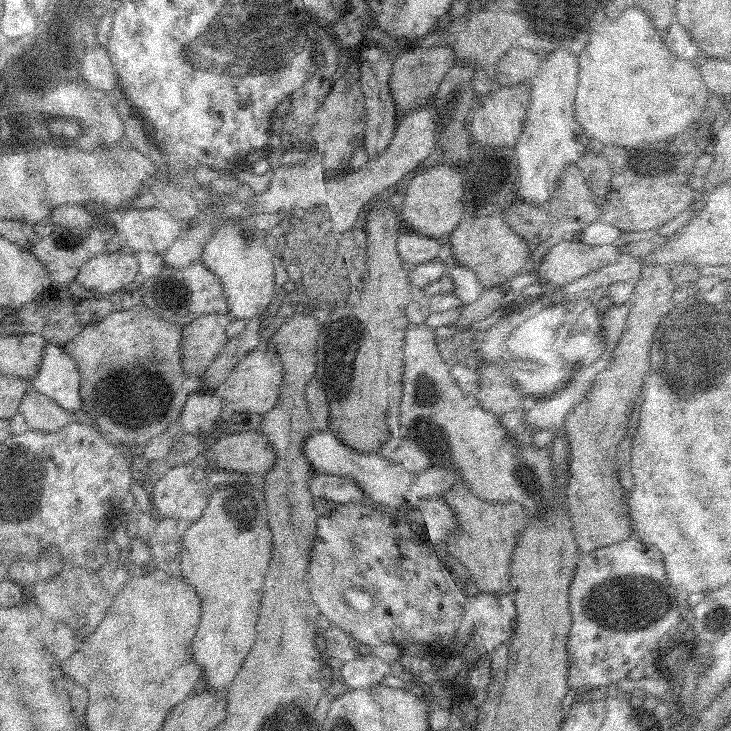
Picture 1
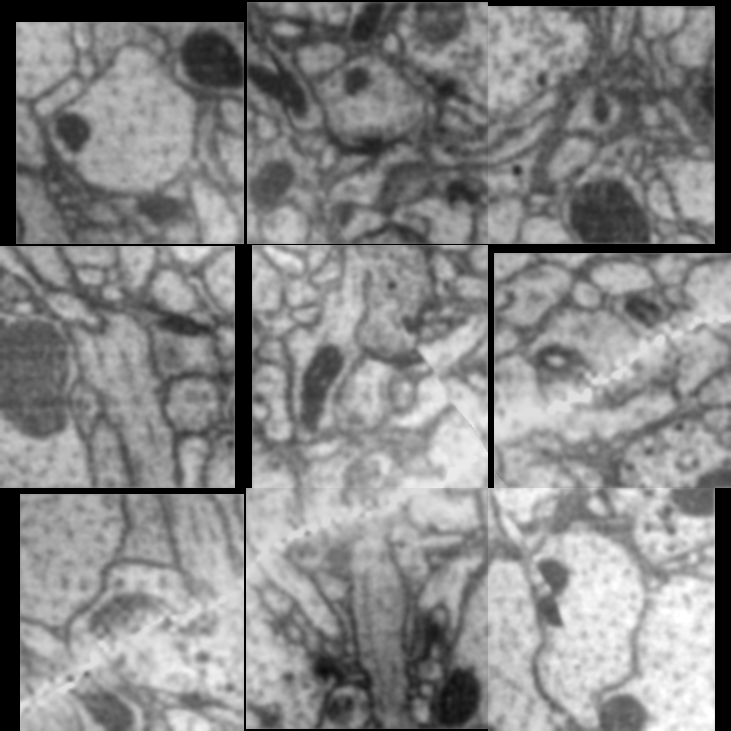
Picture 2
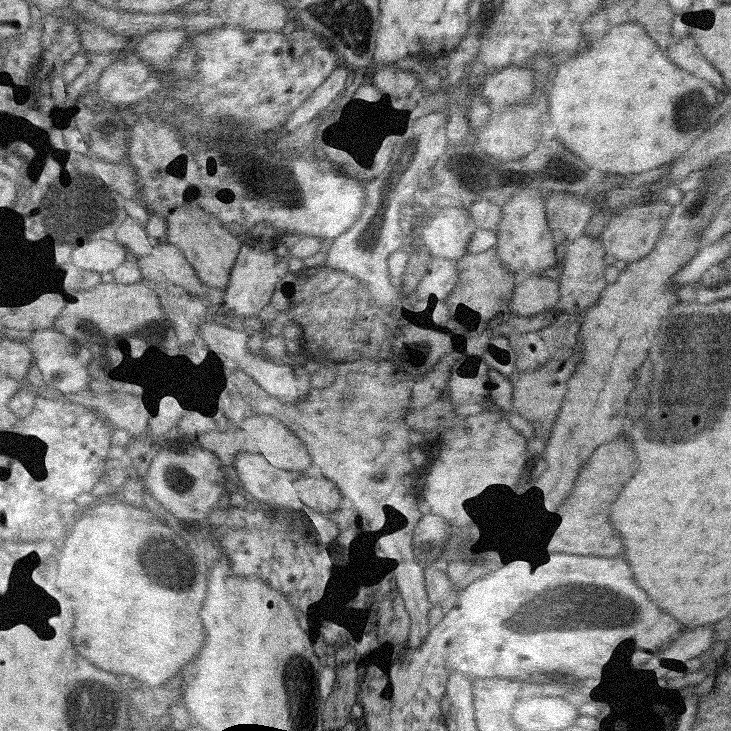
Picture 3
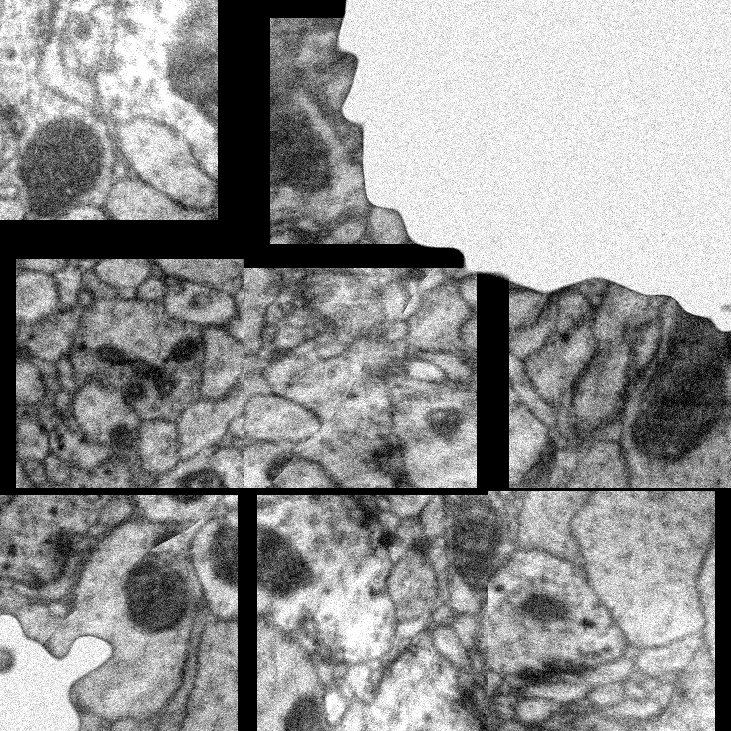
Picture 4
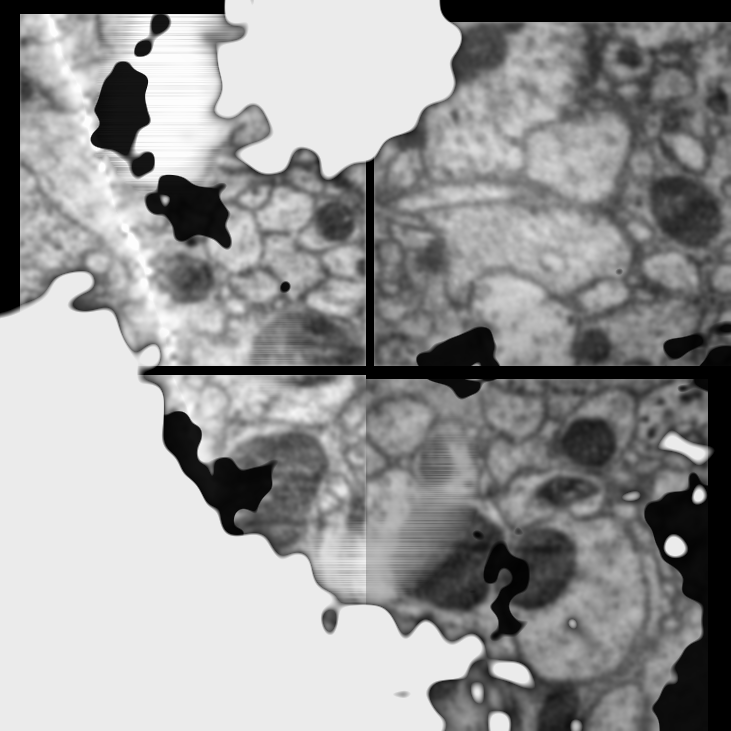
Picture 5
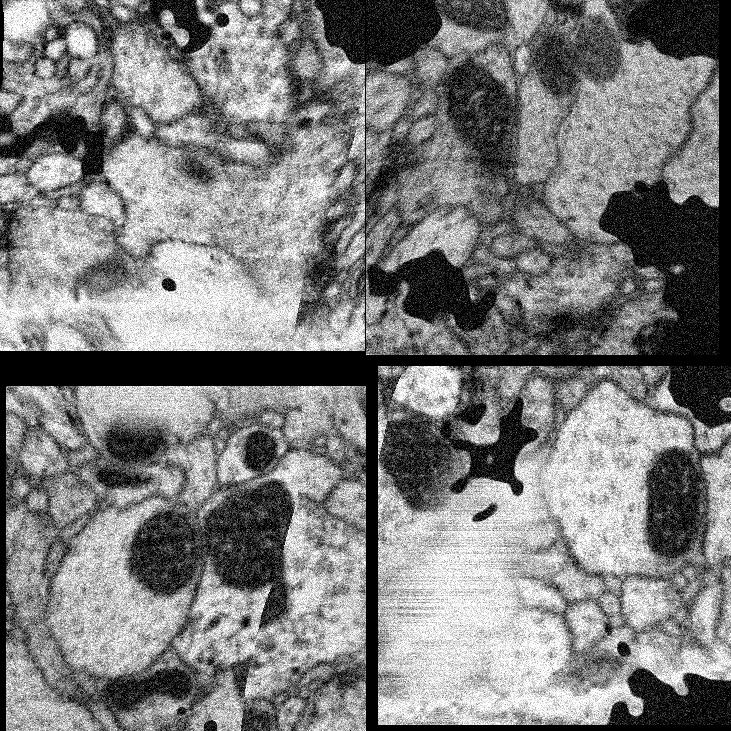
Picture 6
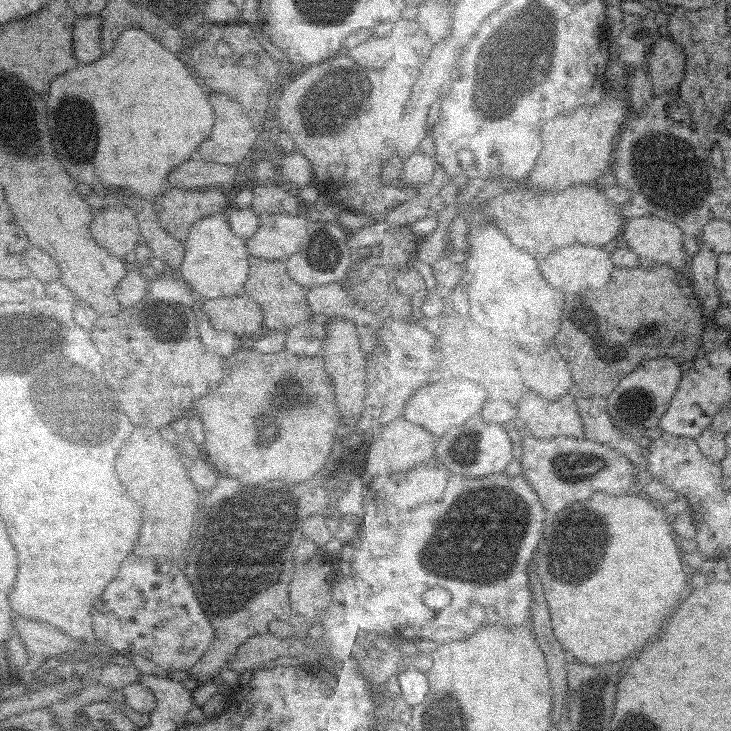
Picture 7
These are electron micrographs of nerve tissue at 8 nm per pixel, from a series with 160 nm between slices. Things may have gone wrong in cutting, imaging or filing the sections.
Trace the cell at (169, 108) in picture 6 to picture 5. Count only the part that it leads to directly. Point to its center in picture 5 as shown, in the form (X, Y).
(576, 165)

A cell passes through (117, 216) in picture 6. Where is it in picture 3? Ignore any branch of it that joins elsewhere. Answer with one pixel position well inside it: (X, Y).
(285, 383)

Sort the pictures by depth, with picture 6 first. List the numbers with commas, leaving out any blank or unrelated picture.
6, 5, 7, 4, 3, 2, 1

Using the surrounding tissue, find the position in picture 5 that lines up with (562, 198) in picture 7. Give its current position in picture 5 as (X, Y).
(563, 231)

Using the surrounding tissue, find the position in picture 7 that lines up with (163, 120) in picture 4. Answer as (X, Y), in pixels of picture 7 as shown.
(559, 127)

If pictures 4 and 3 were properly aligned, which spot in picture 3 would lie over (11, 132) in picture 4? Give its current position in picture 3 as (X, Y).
(17, 172)

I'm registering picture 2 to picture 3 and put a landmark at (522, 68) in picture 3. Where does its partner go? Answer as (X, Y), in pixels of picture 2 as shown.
(227, 91)

